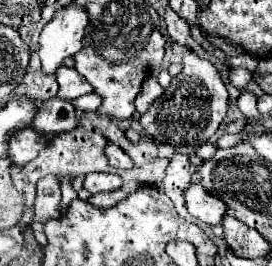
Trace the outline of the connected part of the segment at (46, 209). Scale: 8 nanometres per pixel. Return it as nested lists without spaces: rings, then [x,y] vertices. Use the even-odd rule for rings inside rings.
[[[49,175],[45,179],[39,181],[37,185],[37,197],[35,197],[35,207],[33,207],[33,221],[31,221],[31,229],[33,235],[37,239],[37,243],[45,245],[45,233],[43,233],[43,225],[47,219],[51,217],[59,217],[61,215],[61,191],[59,191],[59,179],[55,175]]]

